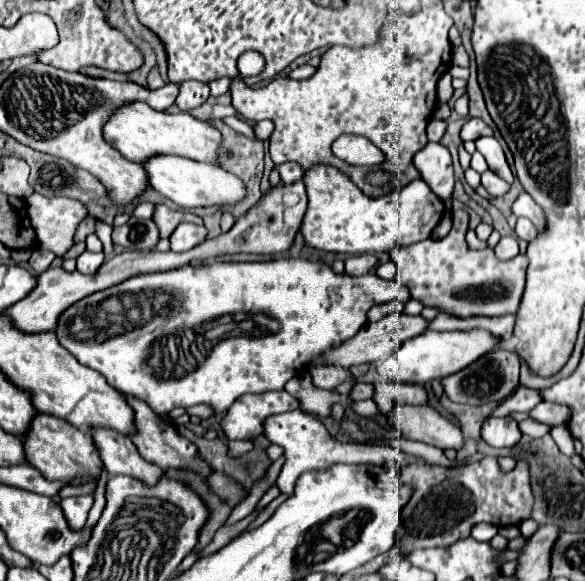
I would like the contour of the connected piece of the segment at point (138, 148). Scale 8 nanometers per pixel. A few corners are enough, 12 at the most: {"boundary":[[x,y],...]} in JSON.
{"boundary":[[139,100],[103,136],[131,162],[175,154],[217,164],[221,134]]}

